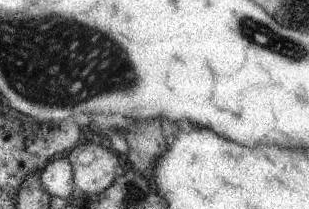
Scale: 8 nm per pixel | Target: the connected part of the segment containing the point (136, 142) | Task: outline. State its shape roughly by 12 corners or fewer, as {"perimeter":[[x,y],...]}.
{"perimeter":[[160,122],[126,132],[128,158],[150,179],[167,149]]}

